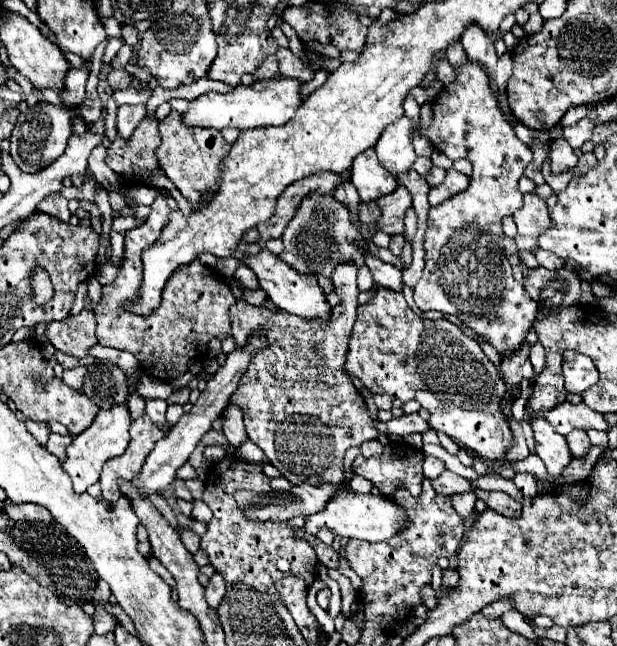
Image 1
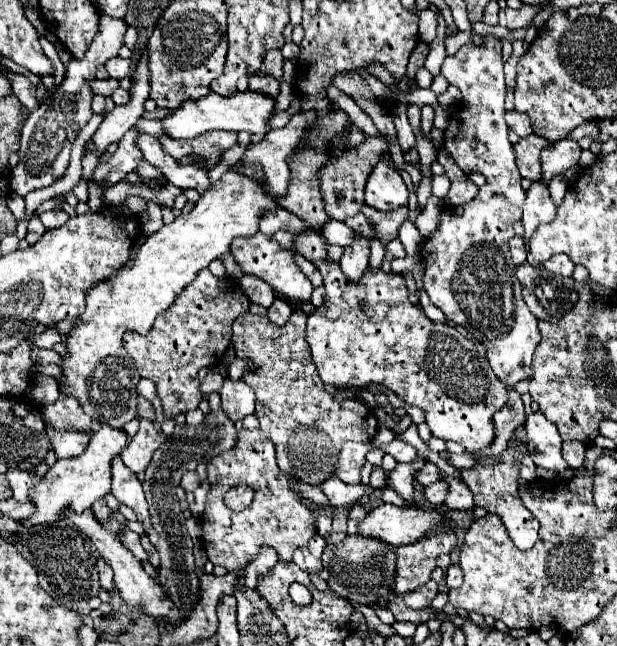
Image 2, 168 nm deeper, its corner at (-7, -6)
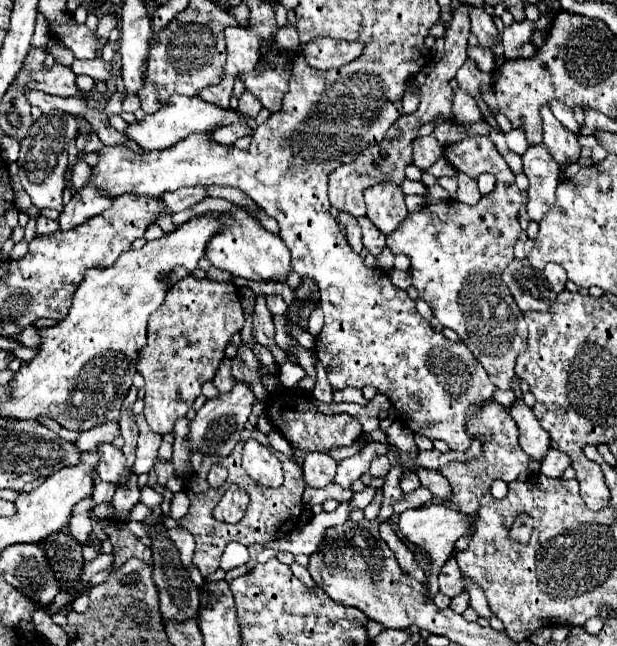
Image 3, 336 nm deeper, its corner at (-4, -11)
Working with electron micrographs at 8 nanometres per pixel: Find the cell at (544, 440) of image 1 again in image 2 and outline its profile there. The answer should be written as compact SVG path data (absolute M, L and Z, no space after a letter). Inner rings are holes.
M531 413L527 415L525 429L527 429L527 449L537 467L555 473L563 473L569 469L567 461L563 459L559 431L555 431L555 425L551 421L547 421L541 413Z

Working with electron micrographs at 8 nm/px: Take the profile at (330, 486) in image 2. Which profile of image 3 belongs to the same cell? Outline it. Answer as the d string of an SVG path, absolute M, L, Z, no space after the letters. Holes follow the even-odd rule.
M368 442L364 444L364 448L352 456L352 458L346 458L338 464L338 470L336 470L336 478L334 482L340 484L342 488L350 488L352 482L356 482L362 474L368 472L370 468L370 462L374 456L380 456L380 454L388 454L390 448L388 444L382 444L382 442Z

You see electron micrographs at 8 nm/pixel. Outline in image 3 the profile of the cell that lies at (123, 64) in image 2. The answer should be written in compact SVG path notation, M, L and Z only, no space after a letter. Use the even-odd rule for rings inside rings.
M96 58L96 60L74 60L70 64L70 70L74 74L86 74L94 80L108 80L112 76L112 66L100 58Z

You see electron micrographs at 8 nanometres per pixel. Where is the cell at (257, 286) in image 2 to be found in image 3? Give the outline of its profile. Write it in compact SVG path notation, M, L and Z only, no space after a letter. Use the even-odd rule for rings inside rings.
M278 294L266 296L266 302L268 302L268 308L272 314L284 314L286 312L286 302L282 296L278 296Z

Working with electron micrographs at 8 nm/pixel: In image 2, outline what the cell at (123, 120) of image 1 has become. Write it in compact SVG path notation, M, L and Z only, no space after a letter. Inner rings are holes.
M131 127L131 131L127 131L127 135L123 135L123 139L119 141L119 149L113 153L111 161L97 165L97 169L93 171L93 181L113 185L121 181L127 173L135 171L139 161L143 159L143 153L137 147L139 135L141 131L137 127Z

